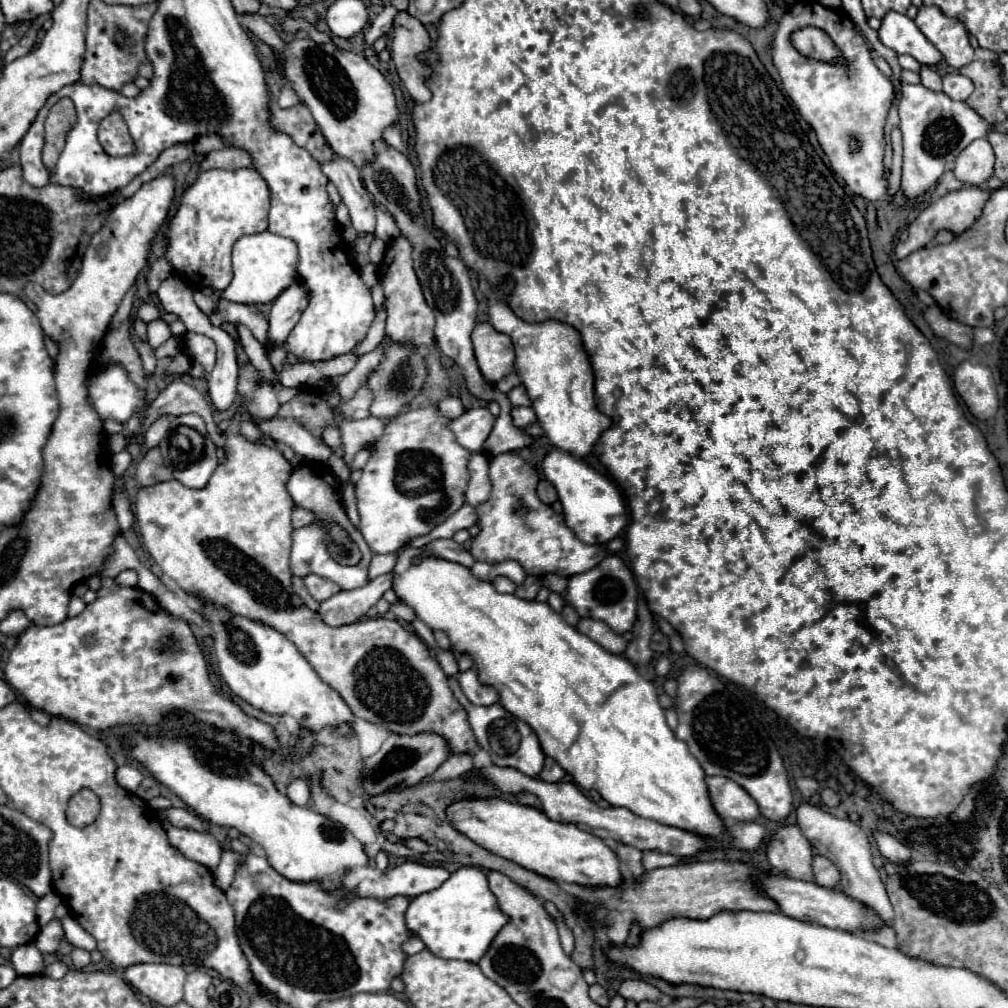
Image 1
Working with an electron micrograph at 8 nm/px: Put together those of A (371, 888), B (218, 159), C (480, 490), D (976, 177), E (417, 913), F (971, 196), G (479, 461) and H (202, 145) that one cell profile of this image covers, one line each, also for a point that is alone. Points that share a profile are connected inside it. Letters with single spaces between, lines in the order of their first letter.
A
B
C G
D
E
F
H

